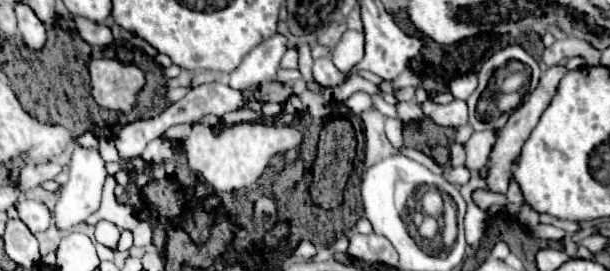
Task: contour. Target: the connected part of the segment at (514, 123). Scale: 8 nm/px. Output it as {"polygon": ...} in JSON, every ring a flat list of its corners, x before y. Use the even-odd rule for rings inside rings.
{"polygon":[[558,65,558,67,550,67,546,73,542,73,542,77,540,77,540,87,530,95,528,101,524,101,518,109,514,109,514,113,510,115,506,127,498,131,498,139,496,139,496,143,494,143,494,147,492,147,492,153,490,153,490,159,488,159,488,165,486,165,486,177,484,177,486,187,488,187,490,191,496,191,496,193,506,193,506,191,508,191,508,185,510,185,510,179,512,179,512,165,514,165,514,161,518,159,524,141,528,139,528,135,530,135,532,129,536,127,536,123,538,123,542,111,548,107,550,99,554,97,556,87,558,87,558,81,564,77,564,73,566,73,566,69,560,67,560,65]]}

